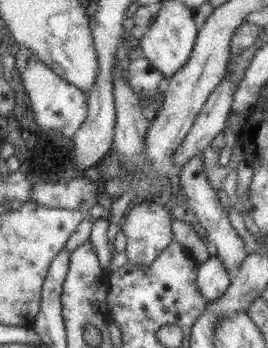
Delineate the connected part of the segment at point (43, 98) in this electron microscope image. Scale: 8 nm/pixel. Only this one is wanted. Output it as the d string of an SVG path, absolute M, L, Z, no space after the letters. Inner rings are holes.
M20 45L16 54L16 68L24 83L24 89L28 93L35 122L41 131L55 129L62 135L72 138L86 121L88 111L88 93L70 85L66 80L54 74L44 63L38 59L38 55L31 49Z

